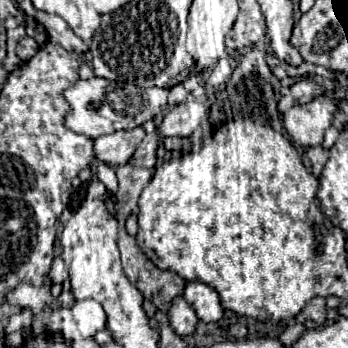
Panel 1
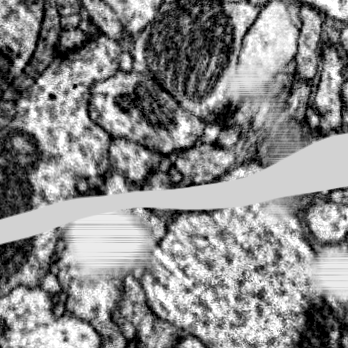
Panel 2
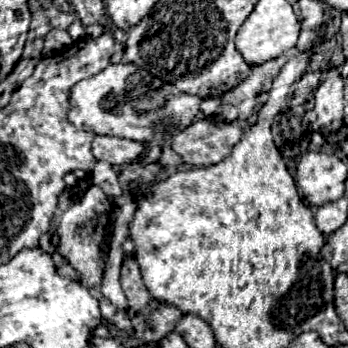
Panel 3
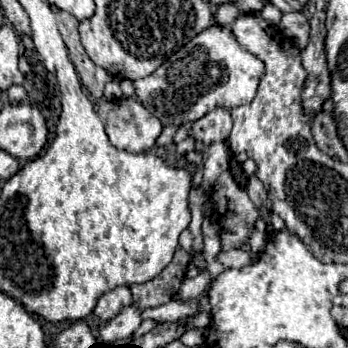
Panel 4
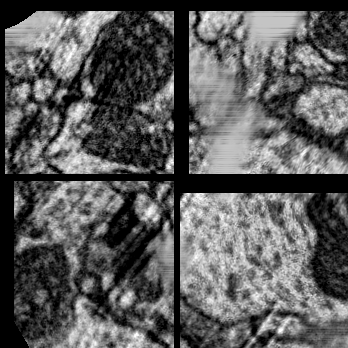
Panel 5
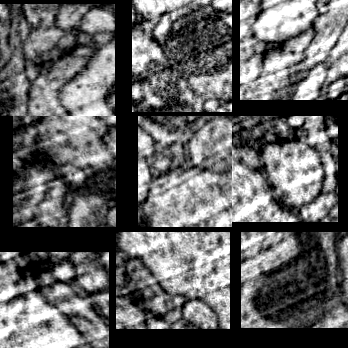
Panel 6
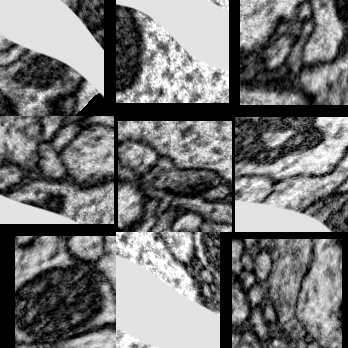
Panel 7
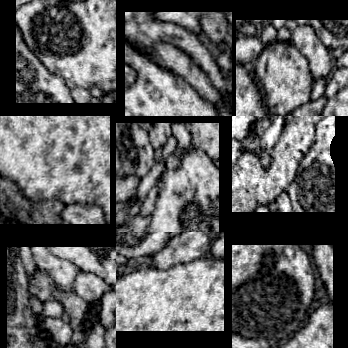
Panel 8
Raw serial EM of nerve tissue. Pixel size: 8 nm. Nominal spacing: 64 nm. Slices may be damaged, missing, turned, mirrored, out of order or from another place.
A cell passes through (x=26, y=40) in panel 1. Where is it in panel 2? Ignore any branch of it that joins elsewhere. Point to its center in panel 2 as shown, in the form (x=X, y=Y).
(x=71, y=40)

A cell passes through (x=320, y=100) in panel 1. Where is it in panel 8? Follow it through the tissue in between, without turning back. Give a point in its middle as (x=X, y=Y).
(x=287, y=85)

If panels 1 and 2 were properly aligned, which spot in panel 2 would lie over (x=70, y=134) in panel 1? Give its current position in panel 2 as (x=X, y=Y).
(x=93, y=126)

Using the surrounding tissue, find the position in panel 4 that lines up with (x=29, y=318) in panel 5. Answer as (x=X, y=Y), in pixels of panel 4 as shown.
(x=347, y=229)

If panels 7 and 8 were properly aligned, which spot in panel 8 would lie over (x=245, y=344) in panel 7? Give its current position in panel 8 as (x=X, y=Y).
(x=242, y=76)

